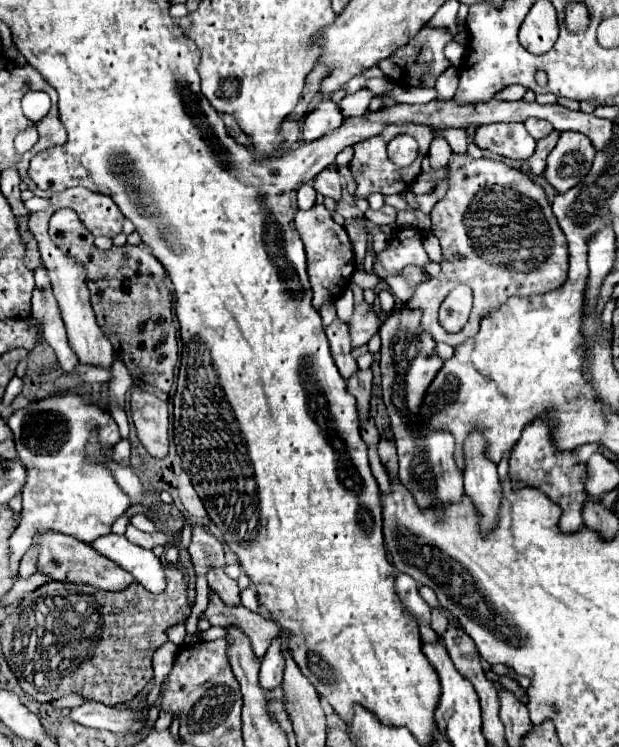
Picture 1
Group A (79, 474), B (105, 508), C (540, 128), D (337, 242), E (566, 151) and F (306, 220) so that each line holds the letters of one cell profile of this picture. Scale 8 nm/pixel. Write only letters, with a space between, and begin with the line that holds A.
A B
C
D F
E

